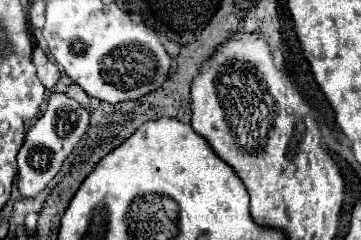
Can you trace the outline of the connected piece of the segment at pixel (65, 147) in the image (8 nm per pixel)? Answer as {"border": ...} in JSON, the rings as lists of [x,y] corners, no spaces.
{"border":[[[55,92],[49,96],[45,112],[31,124],[17,154],[19,164],[17,186],[21,196],[33,198],[47,186],[47,182],[59,172],[65,156],[69,156],[69,152],[77,146],[87,126],[89,126],[89,112],[79,102],[75,102],[63,92]]]}

